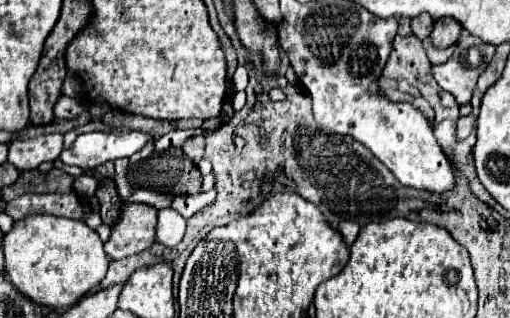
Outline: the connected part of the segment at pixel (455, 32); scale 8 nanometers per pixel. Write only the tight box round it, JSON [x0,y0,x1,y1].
[430,17,462,49]

